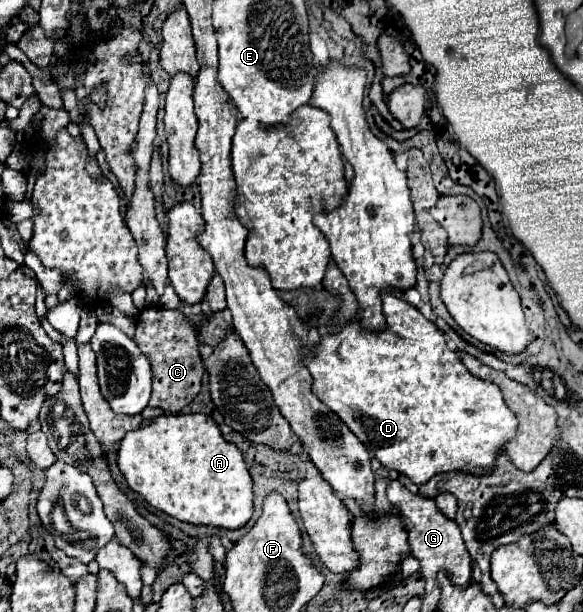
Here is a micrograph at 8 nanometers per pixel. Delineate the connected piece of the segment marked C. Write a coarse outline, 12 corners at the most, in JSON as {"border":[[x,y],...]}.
{"border":[[146,307],[134,341],[152,365],[150,407],[178,413],[204,375],[186,315]]}

